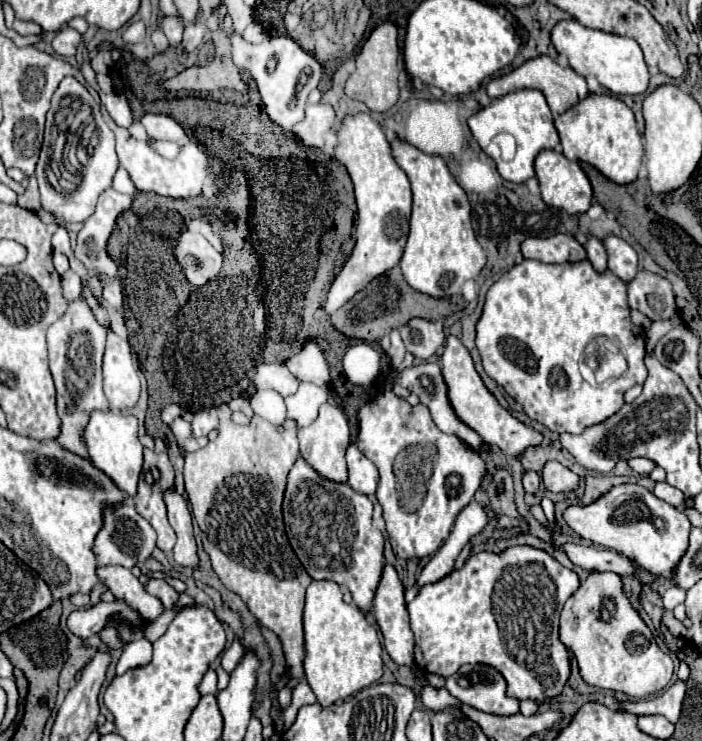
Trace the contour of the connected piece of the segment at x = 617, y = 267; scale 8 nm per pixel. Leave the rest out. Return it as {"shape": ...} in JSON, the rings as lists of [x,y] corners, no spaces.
{"shape":[[[609,235],[605,241],[603,241],[605,249],[607,249],[607,257],[609,257],[609,271],[613,271],[623,283],[629,283],[633,279],[633,275],[637,275],[637,253],[635,249],[615,237],[615,235]]]}

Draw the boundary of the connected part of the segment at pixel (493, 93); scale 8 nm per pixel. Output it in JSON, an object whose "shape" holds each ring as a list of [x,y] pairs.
{"shape":[[[545,55],[537,57],[537,59],[529,59],[525,65],[521,65],[519,69],[511,71],[503,77],[491,79],[489,85],[487,85],[487,95],[491,99],[497,99],[501,95],[507,95],[507,93],[513,93],[513,91],[519,91],[519,89],[539,89],[545,95],[553,117],[565,113],[569,107],[573,107],[581,99],[589,97],[589,87],[587,87],[585,77],[575,73],[571,67],[561,67],[557,61],[553,61],[551,57],[545,57]]]}

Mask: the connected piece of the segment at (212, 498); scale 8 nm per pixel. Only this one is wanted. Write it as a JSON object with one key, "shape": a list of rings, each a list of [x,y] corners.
{"shape":[[[221,405],[219,409],[219,434],[213,441],[209,441],[203,449],[187,453],[184,457],[184,485],[191,513],[197,519],[201,531],[203,531],[203,547],[207,555],[211,557],[213,571],[219,575],[221,583],[235,595],[241,597],[241,601],[247,605],[247,609],[263,623],[267,629],[271,629],[285,653],[285,667],[287,667],[287,683],[279,691],[279,703],[281,707],[291,705],[291,693],[297,683],[305,679],[303,671],[303,659],[305,659],[305,643],[303,643],[303,605],[305,605],[305,589],[313,581],[309,573],[305,573],[301,561],[289,547],[289,539],[283,525],[283,493],[287,475],[293,467],[293,463],[299,457],[299,443],[297,443],[297,423],[291,419],[283,421],[283,431],[269,423],[267,419],[253,415],[249,425],[239,425],[231,421],[231,411],[227,405]]]}

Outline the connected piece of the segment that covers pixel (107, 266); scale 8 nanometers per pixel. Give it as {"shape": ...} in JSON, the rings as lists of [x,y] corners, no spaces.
{"shape":[[[113,189],[103,191],[103,193],[99,195],[95,213],[85,221],[83,229],[77,233],[77,245],[75,245],[73,251],[75,251],[75,257],[77,257],[77,259],[83,263],[83,267],[87,269],[87,285],[89,285],[93,297],[95,297],[99,303],[103,303],[103,279],[101,279],[101,275],[107,275],[111,281],[119,281],[119,275],[117,275],[119,267],[117,267],[117,263],[115,263],[115,261],[109,257],[109,253],[107,253],[107,241],[109,241],[109,237],[111,237],[111,233],[113,233],[113,229],[115,229],[117,217],[119,217],[125,209],[129,209],[131,205],[133,205],[133,197],[121,195],[121,193],[113,191]]]}

